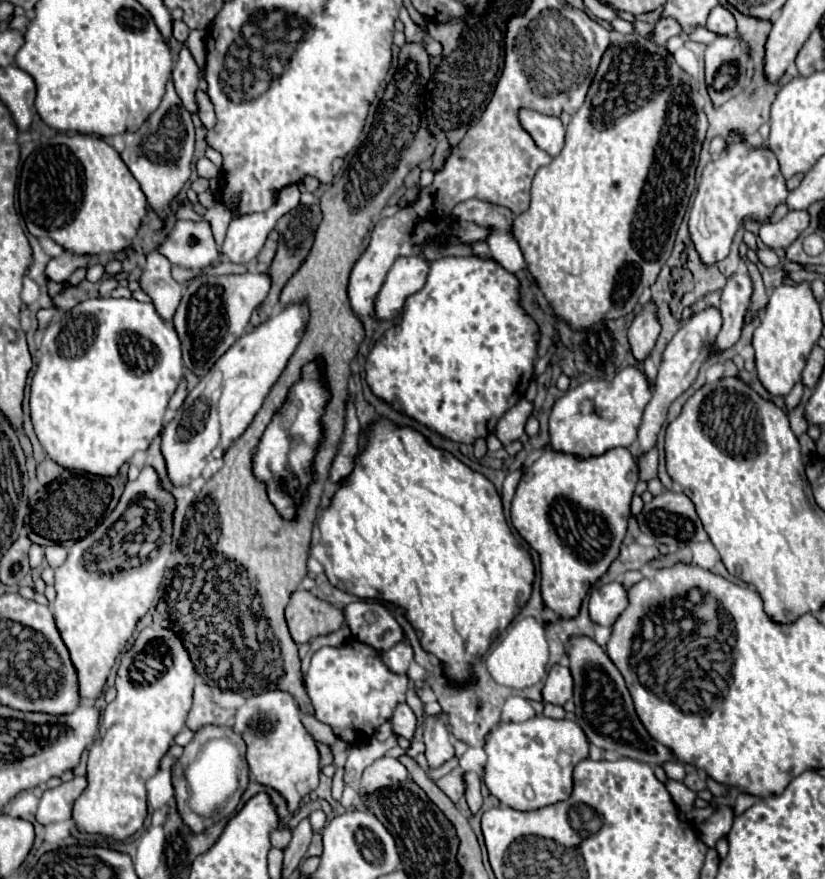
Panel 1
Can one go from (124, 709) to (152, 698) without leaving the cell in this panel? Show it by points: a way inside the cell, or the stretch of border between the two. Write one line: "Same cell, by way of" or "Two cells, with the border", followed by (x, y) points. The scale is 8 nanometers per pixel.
Same cell, by way of (139, 707)

